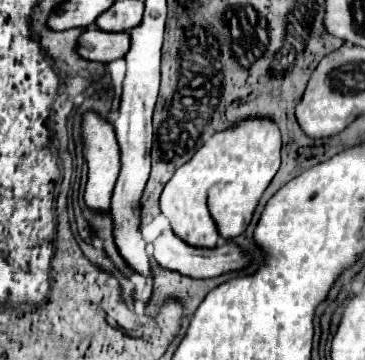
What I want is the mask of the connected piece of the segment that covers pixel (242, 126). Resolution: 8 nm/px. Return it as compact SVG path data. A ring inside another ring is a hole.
M265 118L243 120L235 128L211 136L187 164L177 168L161 194L161 212L183 242L197 248L215 248L219 236L231 240L245 232L279 164L281 136L277 126Z

